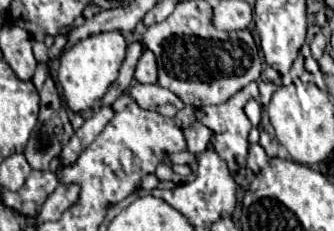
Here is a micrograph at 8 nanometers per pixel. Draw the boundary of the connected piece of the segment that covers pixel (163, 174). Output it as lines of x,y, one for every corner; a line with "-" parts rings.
160,165
160,167
156,169
156,177
158,177
160,181
172,181
176,185
187,182
185,177
176,175
176,173
172,171
172,167
170,167
170,165

